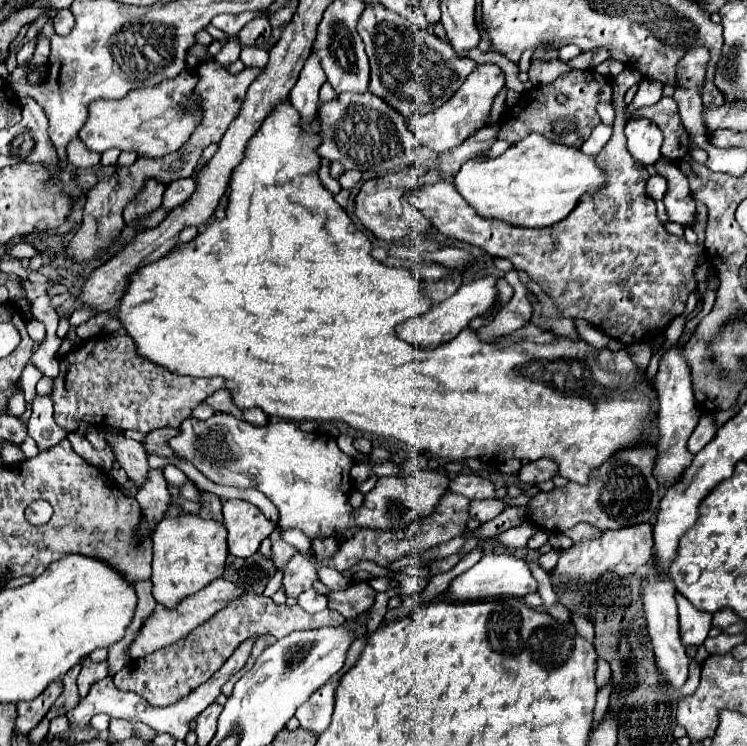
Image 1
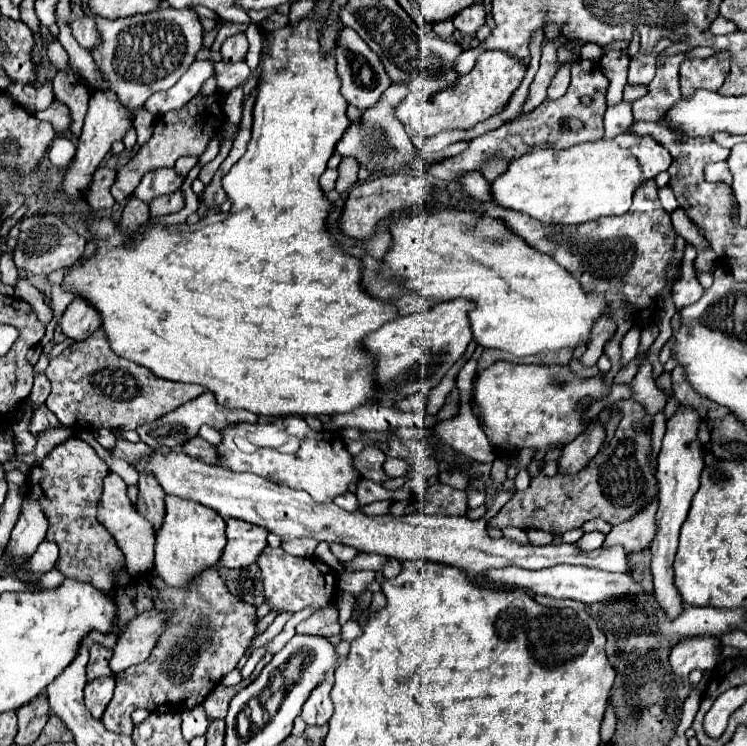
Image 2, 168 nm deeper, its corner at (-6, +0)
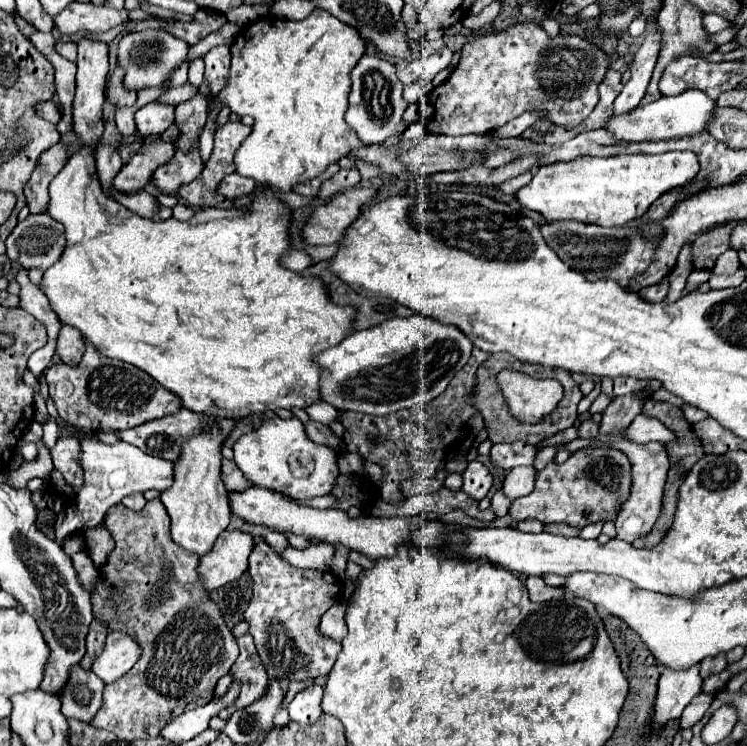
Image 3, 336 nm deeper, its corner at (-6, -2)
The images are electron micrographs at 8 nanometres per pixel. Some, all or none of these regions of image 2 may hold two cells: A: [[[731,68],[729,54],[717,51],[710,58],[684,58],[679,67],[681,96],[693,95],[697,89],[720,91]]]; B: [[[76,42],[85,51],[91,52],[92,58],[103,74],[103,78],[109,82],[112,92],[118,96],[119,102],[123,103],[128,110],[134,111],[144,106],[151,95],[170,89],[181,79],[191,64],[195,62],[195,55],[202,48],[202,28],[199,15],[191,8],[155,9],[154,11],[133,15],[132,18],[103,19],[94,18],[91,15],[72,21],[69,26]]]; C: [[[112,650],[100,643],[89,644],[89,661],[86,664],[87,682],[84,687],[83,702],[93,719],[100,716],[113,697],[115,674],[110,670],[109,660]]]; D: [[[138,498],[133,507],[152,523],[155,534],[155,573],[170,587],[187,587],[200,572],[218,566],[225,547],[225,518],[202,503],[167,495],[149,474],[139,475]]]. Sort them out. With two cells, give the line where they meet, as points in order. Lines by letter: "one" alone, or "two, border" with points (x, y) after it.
A: one
B: two, border (95, 18), (94, 22), (102, 40), (91, 52)
C: two, border (114, 676), (97, 676), (87, 682)
D: two, border (166, 494), (163, 497), (165, 513), (156, 533)

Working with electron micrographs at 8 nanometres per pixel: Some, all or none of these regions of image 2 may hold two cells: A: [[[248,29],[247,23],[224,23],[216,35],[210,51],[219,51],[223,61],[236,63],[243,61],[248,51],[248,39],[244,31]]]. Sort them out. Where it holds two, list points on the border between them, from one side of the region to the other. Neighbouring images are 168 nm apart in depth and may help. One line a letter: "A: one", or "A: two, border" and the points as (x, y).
A: two, border (243, 33), (237, 32), (230, 36), (221, 45), (220, 51)

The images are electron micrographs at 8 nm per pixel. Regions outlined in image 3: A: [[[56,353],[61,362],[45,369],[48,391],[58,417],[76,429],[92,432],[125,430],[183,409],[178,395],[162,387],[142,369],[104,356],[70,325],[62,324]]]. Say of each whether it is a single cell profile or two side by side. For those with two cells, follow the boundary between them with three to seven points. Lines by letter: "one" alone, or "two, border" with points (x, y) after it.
A: two, border (87, 344), (81, 358), (75, 365), (61, 362)

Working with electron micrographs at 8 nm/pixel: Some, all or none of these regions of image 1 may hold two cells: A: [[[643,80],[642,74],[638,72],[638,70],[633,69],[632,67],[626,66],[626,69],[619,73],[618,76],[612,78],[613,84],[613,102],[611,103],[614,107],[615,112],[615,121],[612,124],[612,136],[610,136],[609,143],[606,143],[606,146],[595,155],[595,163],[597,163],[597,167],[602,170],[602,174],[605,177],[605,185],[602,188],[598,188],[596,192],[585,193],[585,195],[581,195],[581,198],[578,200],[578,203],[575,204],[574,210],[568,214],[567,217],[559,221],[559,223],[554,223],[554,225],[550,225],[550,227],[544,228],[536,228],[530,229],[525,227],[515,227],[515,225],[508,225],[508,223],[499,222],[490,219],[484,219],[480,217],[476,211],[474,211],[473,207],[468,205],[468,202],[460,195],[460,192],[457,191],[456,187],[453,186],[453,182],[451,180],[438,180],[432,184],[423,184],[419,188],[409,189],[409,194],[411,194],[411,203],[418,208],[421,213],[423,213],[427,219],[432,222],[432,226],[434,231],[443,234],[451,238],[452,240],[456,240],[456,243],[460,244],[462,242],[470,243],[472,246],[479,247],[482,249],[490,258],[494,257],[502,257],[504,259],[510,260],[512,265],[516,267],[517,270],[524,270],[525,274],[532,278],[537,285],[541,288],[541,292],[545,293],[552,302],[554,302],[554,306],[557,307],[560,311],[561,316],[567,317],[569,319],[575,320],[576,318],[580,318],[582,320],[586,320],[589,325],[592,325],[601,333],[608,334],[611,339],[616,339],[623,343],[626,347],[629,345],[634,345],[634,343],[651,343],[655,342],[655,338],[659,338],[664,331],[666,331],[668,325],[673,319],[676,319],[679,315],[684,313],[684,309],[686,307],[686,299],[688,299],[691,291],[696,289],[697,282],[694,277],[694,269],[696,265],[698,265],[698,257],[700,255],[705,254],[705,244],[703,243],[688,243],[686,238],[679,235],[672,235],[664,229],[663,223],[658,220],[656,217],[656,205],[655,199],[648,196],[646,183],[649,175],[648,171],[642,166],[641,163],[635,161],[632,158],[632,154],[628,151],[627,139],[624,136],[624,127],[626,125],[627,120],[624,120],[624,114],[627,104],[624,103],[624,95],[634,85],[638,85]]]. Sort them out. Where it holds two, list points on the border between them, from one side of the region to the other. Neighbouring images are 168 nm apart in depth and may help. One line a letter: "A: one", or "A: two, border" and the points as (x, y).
A: one

